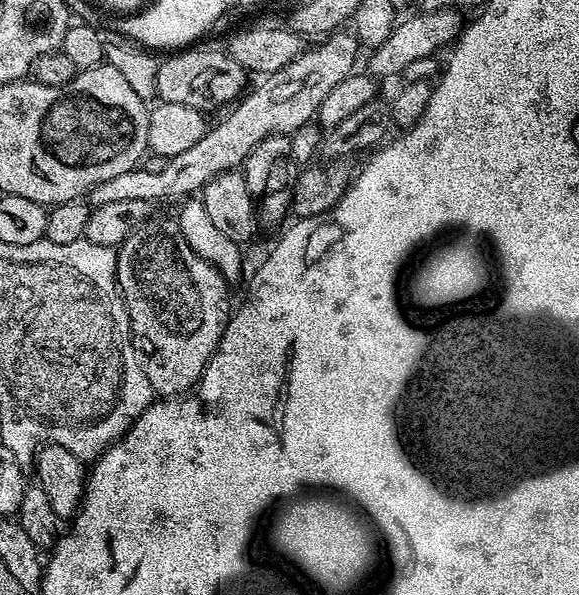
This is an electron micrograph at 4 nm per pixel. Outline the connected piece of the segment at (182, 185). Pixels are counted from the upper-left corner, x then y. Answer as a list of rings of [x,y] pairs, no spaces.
[[[339,29],[334,32],[333,38],[339,42],[339,47],[334,47],[329,41],[323,41],[320,47],[304,50],[302,55],[297,56],[289,65],[285,65],[277,73],[266,76],[255,88],[252,86],[230,108],[231,111],[219,124],[212,126],[203,134],[201,141],[197,145],[189,145],[185,153],[177,153],[169,159],[166,168],[158,173],[149,173],[142,165],[135,167],[131,171],[120,173],[117,177],[109,177],[109,181],[101,181],[101,185],[94,187],[92,191],[87,192],[85,199],[91,207],[100,207],[101,205],[110,205],[113,201],[145,201],[152,205],[158,204],[158,199],[177,199],[194,196],[202,192],[203,186],[207,184],[214,175],[219,175],[222,171],[234,171],[242,165],[249,153],[265,137],[270,135],[291,135],[297,129],[306,123],[312,122],[319,114],[321,101],[325,101],[325,96],[335,88],[335,86],[345,77],[349,77],[355,70],[355,54],[361,51],[361,44],[350,30]]]

